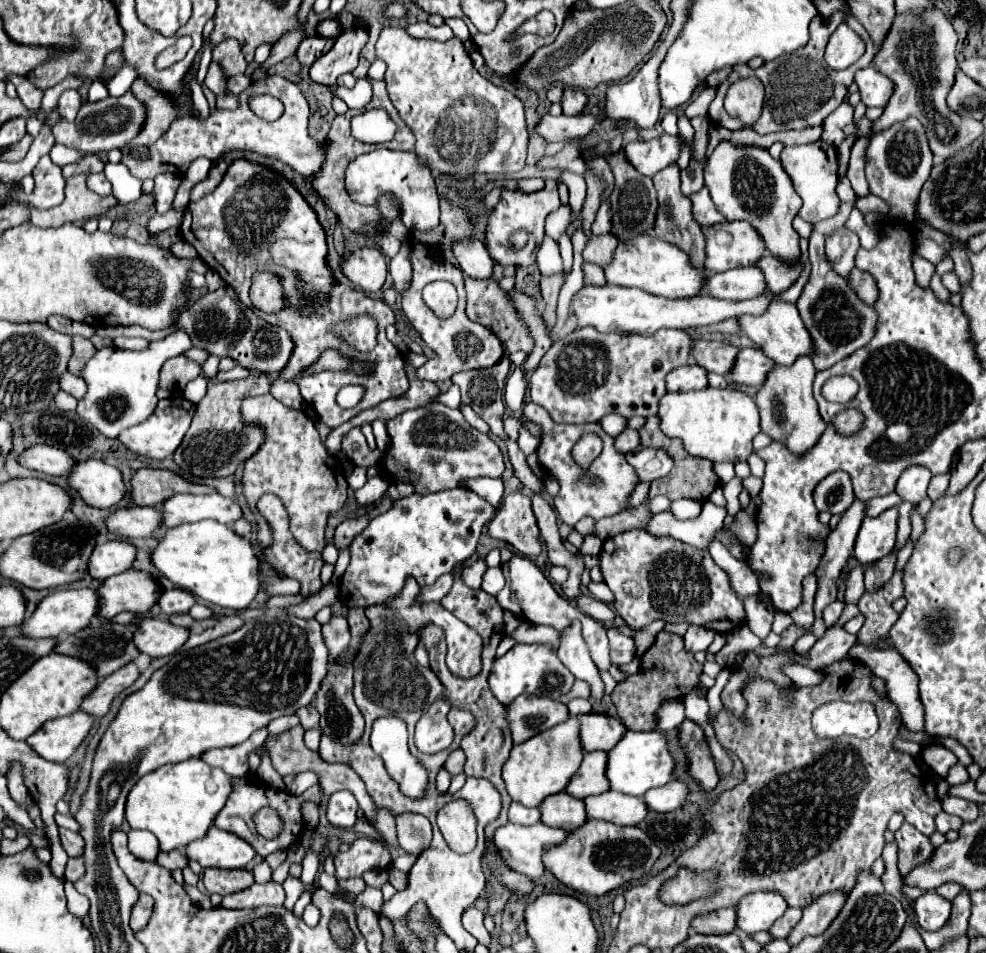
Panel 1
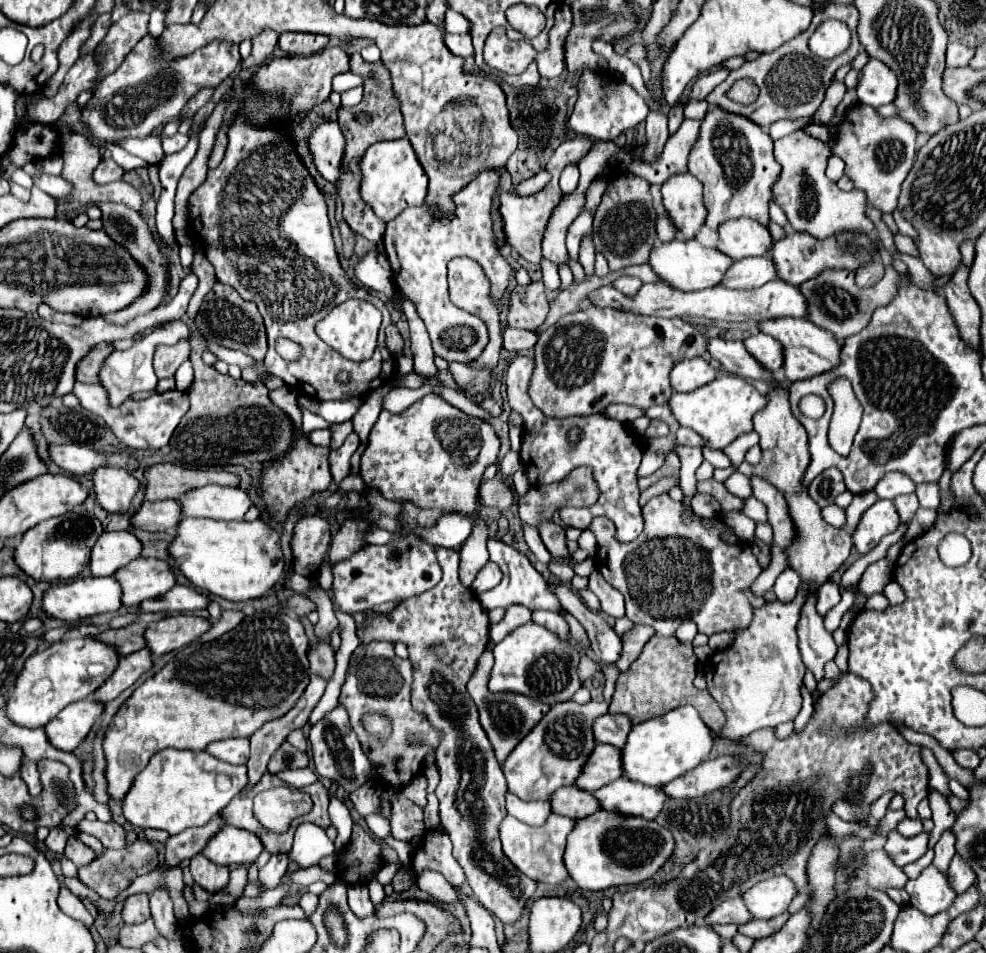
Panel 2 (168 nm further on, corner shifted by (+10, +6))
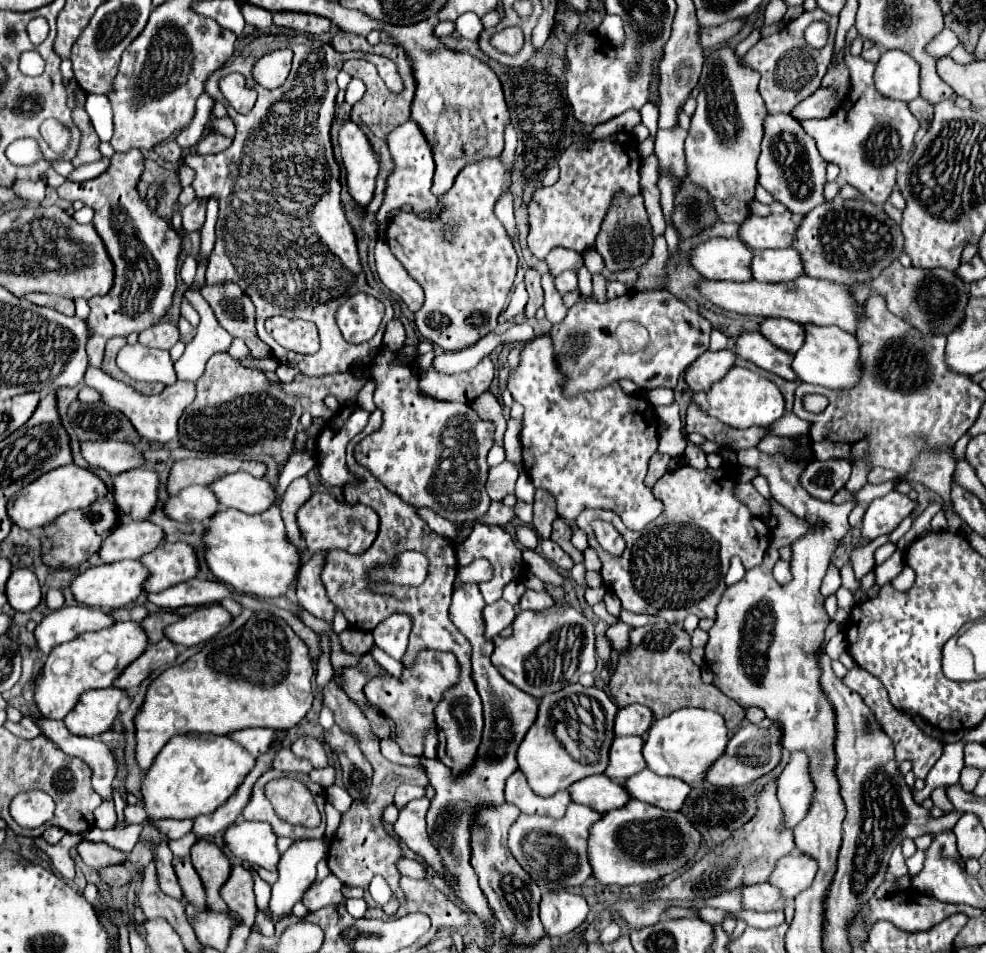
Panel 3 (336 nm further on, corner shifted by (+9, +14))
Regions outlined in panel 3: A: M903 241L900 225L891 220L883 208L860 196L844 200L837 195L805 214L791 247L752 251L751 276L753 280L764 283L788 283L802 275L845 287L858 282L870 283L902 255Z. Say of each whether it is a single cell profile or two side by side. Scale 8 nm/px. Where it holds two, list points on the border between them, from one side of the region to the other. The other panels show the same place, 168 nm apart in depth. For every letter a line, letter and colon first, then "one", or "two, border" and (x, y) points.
A: two, border (792, 246), (798, 254), (804, 274)

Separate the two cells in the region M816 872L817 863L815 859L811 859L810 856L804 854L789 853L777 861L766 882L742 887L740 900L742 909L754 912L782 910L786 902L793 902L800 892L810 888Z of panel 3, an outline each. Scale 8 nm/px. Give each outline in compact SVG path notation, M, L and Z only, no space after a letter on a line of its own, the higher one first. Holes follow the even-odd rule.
M792 852L777 861L766 882L779 889L784 901L793 902L800 892L810 888L816 872L815 859Z
M767 882L742 887L740 902L742 909L754 912L778 911L784 909L786 904L779 889Z

